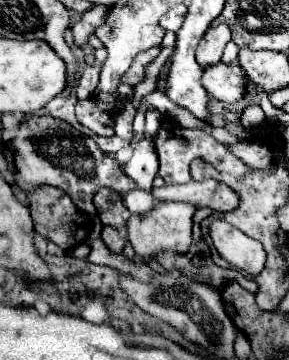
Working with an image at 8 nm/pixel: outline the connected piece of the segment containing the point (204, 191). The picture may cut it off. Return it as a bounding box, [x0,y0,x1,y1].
[152,179,240,213]

